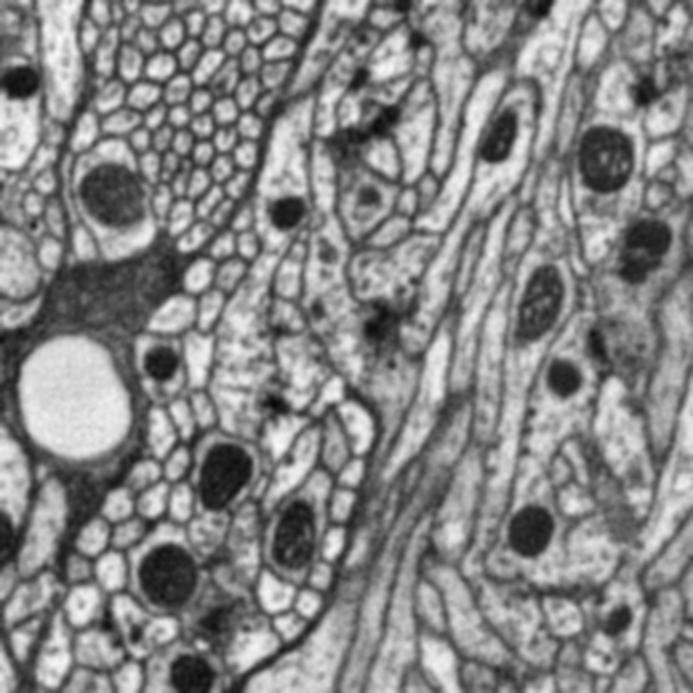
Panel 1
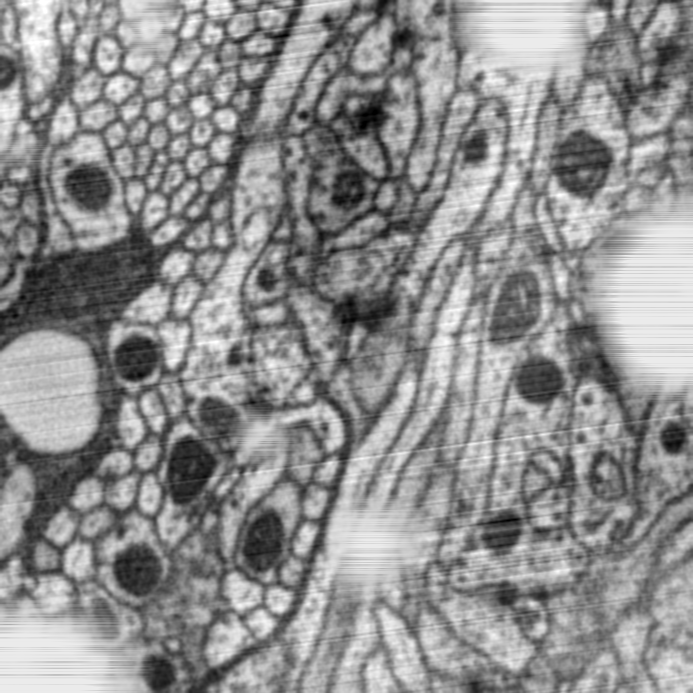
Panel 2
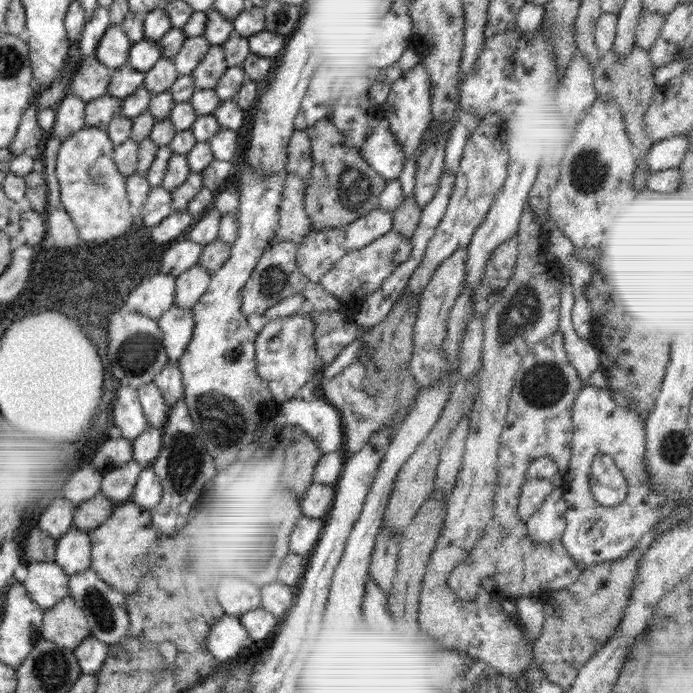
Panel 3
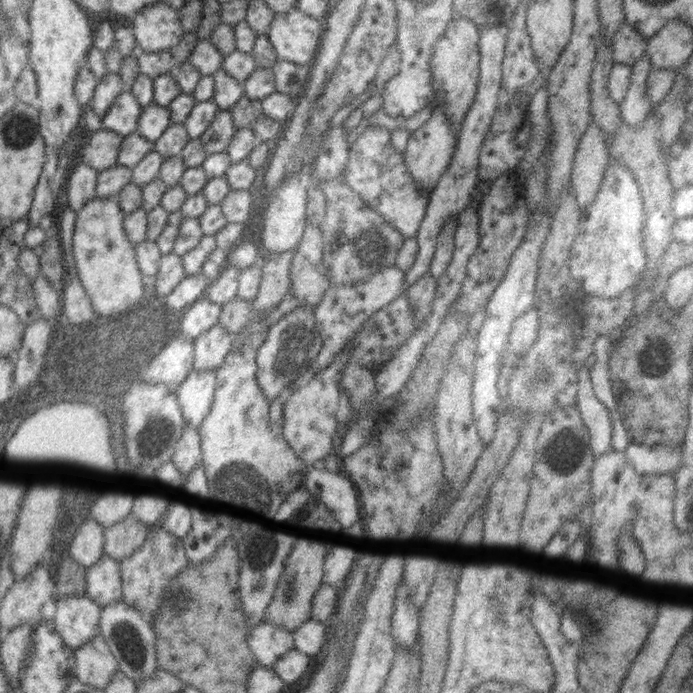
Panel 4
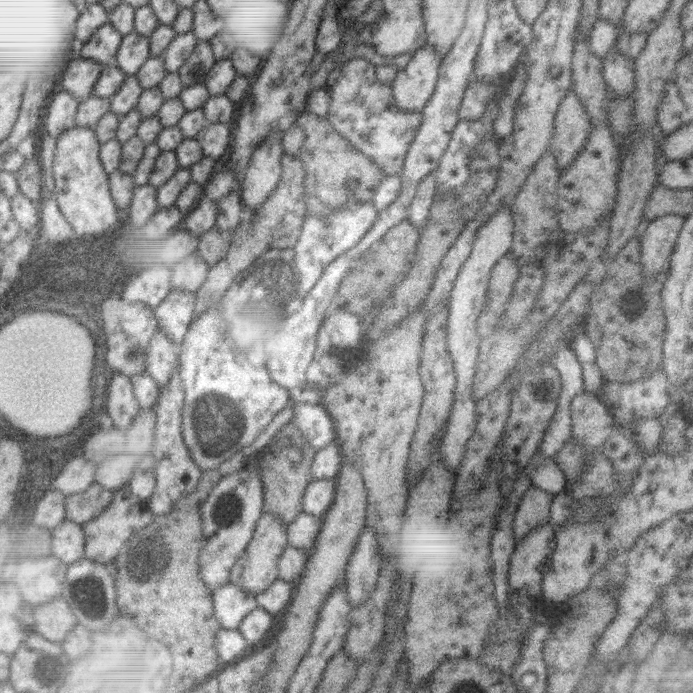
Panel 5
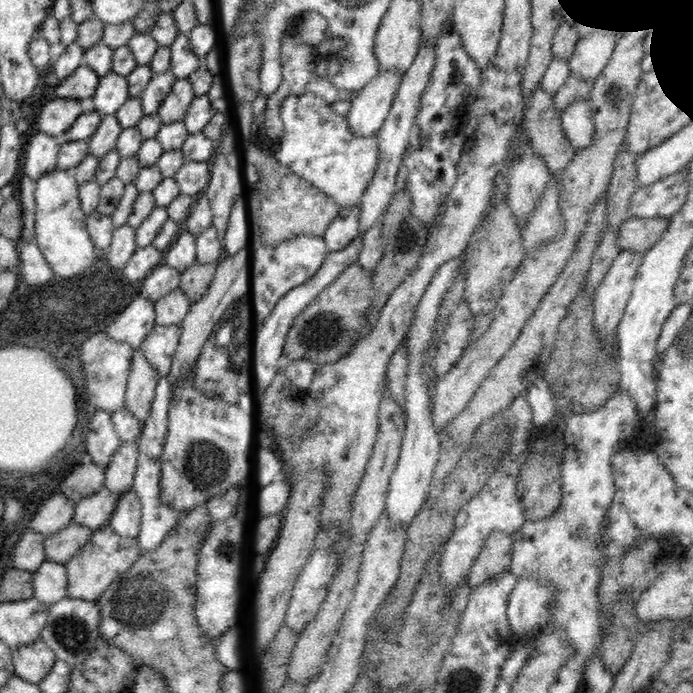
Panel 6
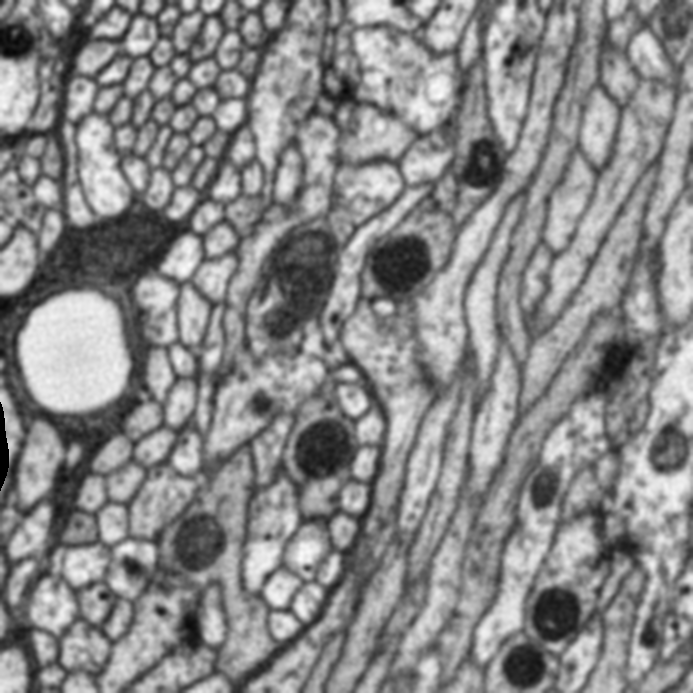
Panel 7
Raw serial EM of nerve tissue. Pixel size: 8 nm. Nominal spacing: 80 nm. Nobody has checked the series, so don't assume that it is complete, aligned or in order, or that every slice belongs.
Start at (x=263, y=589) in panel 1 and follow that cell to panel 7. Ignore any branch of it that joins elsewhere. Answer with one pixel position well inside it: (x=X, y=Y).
(x=279, y=588)

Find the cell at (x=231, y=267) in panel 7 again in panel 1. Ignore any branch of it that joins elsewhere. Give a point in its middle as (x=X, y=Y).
(x=198, y=349)

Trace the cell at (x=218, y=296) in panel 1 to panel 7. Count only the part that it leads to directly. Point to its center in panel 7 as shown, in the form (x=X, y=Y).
(x=221, y=239)

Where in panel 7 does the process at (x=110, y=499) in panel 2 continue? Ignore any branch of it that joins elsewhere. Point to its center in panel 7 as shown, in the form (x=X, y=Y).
(x=154, y=448)

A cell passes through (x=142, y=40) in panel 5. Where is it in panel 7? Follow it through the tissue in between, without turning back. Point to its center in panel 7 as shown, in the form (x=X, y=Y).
(x=144, y=34)

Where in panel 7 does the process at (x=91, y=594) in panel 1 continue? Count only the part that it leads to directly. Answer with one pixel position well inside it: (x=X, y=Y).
(x=85, y=566)

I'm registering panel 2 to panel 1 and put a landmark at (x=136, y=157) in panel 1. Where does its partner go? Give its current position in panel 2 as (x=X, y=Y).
(x=117, y=151)

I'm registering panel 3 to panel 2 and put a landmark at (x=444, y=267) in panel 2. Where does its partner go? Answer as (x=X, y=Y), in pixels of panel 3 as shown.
(x=450, y=270)

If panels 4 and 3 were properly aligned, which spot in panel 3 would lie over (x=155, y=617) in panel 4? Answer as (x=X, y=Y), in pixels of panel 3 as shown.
(x=121, y=577)

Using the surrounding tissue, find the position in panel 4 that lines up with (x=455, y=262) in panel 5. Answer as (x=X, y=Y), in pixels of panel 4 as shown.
(x=475, y=326)

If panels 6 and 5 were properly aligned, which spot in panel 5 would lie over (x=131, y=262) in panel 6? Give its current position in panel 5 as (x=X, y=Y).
(x=145, y=220)

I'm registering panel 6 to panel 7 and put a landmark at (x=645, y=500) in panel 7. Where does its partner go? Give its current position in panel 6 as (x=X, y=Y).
(x=558, y=577)

